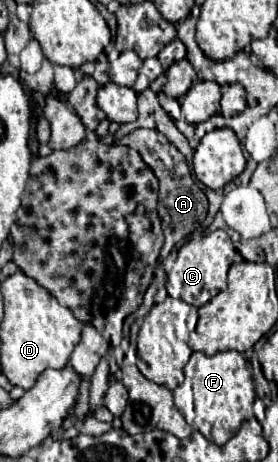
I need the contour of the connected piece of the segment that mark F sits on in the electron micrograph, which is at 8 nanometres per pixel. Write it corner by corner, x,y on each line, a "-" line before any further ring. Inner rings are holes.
224,351
216,355
194,353
184,367
184,383
174,389
174,403
184,415
186,423
200,431
208,441
224,445
244,421
252,419
252,405
256,399
252,375
246,359
238,351

